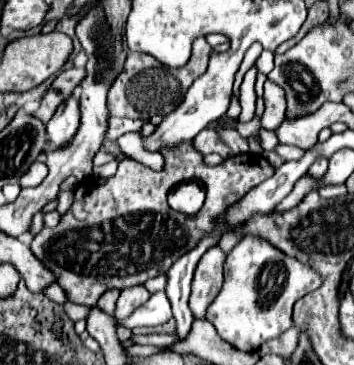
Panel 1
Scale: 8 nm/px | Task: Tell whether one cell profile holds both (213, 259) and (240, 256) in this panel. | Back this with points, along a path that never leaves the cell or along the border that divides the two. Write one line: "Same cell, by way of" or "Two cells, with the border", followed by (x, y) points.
Two cells, with the border (205, 317), (208, 306), (216, 299), (216, 296), (218, 296), (218, 294), (222, 291), (224, 283), (224, 264), (227, 255)

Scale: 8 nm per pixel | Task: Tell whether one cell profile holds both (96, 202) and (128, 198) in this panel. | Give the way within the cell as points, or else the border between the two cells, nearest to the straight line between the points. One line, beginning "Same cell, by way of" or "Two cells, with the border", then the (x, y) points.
Same cell, by way of (104, 189)

